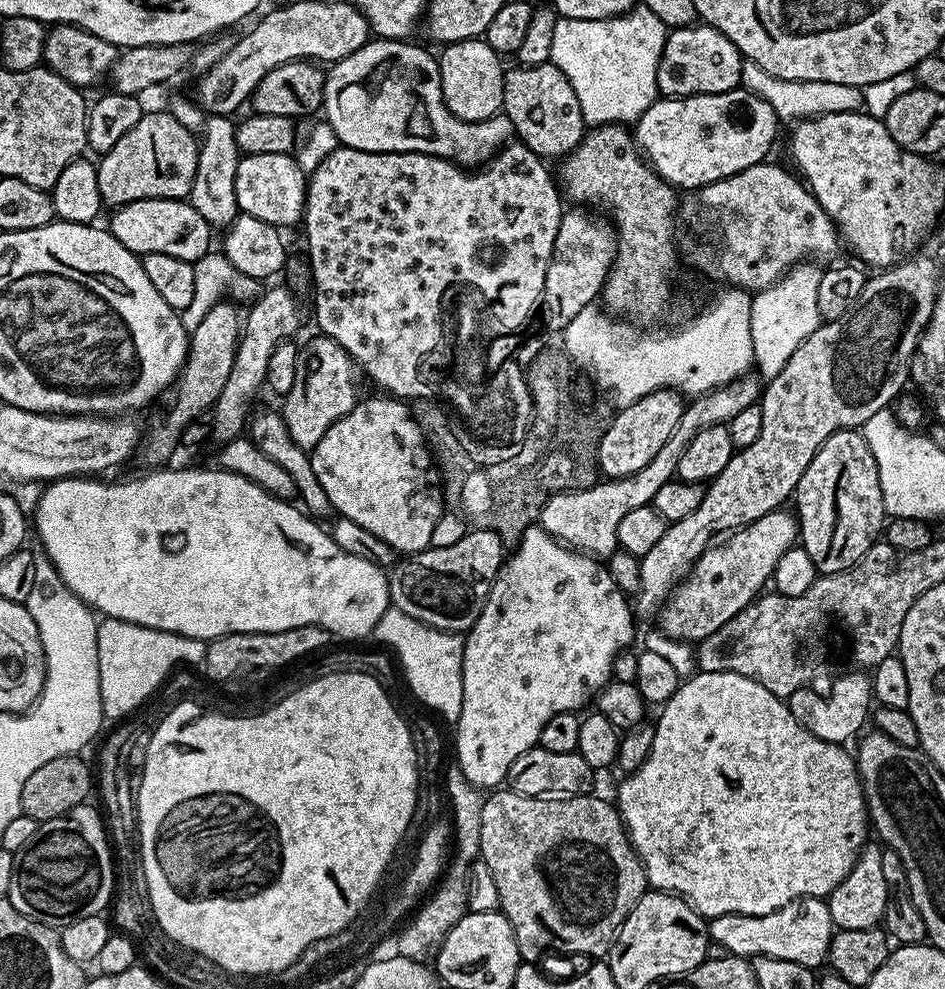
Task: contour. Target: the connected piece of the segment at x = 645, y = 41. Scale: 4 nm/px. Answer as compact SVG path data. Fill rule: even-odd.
M643 6L609 20L557 19L551 63L574 86L585 125L631 125L658 99L658 62L668 33L658 14Z

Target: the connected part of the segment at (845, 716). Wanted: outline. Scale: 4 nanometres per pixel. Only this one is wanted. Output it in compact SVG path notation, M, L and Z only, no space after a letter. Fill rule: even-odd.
M848 670L843 675L835 677L831 684L832 689L829 690L828 696L819 696L816 692L810 692L812 690L807 687L802 687L788 697L786 703L797 722L810 734L831 744L844 746L849 743L847 740L852 735L855 737L865 727L864 720L866 724L869 719L868 703L871 705L874 700L872 682L863 671Z

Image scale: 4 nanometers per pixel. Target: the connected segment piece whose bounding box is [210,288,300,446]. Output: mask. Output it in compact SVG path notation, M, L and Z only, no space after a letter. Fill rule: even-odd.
M272 288L247 312L242 324L239 346L236 348L234 367L220 393L218 402L210 410L210 438L215 445L225 444L245 433L250 404L266 384L266 366L276 347L291 341L300 328L300 304L288 288Z

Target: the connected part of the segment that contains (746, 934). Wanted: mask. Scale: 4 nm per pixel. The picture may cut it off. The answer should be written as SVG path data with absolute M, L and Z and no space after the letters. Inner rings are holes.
M805 896L803 900L791 900L786 906L765 916L731 915L723 921L714 936L720 939L725 953L733 956L771 958L789 960L813 970L827 961L828 950L832 946L834 925L831 907L819 896Z

